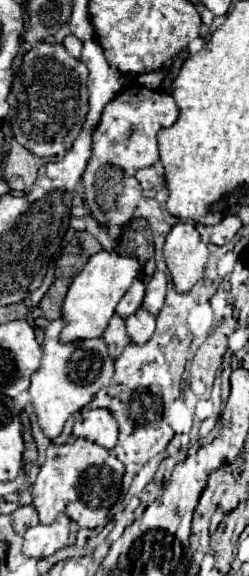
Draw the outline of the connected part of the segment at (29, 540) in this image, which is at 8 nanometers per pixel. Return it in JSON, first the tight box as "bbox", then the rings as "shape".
{"bbox":[23,514,71,558],"shape":[[[59,514],[53,524],[31,526],[23,536],[23,554],[29,558],[47,558],[69,544],[71,518]]]}

